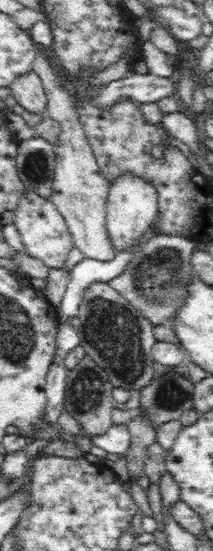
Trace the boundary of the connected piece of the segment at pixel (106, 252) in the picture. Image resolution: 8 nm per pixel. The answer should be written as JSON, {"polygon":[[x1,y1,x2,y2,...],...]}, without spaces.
{"polygon":[[36,49,36,57,31,71,38,74,47,99,46,117,58,122,60,133,58,145,55,145,56,169,52,182,50,201,66,221,69,232,72,234,75,247,78,247,85,257,106,261,114,257,114,247,105,224,106,199,110,181,99,170,94,152,84,137,81,128,78,109,75,100,62,85,60,76,48,61,44,53]]}

